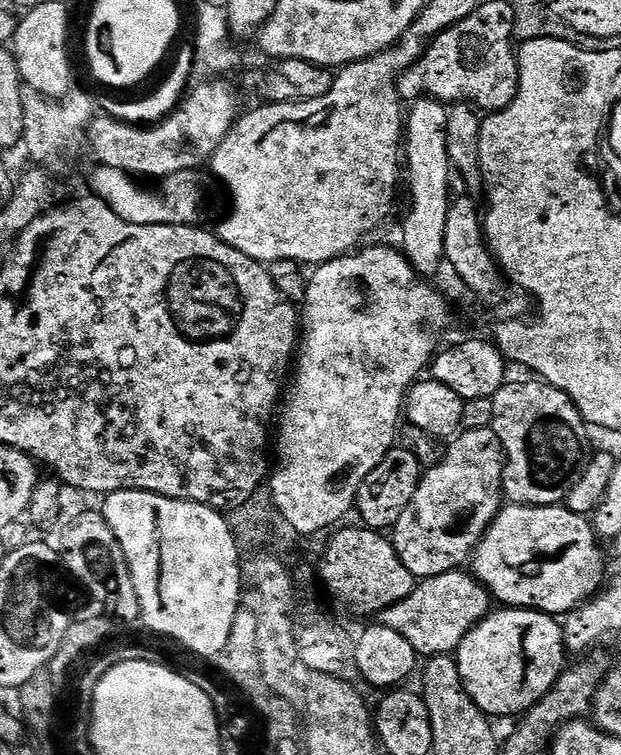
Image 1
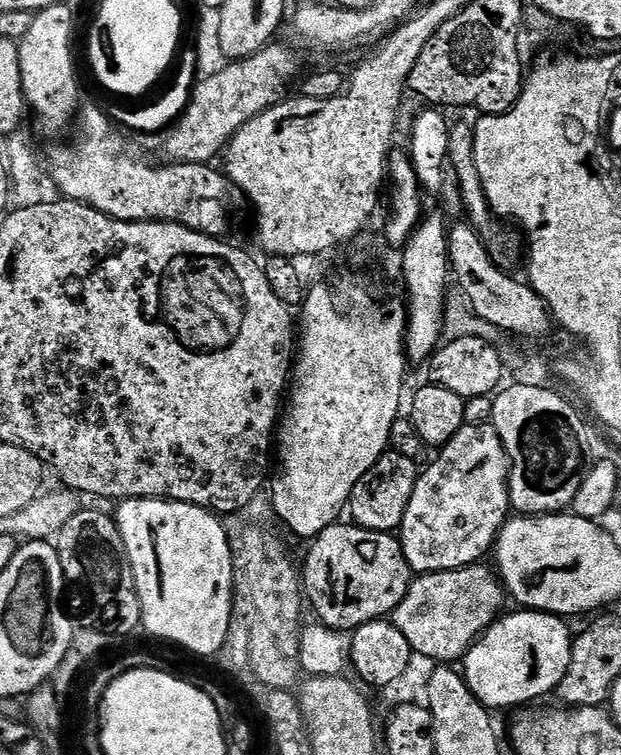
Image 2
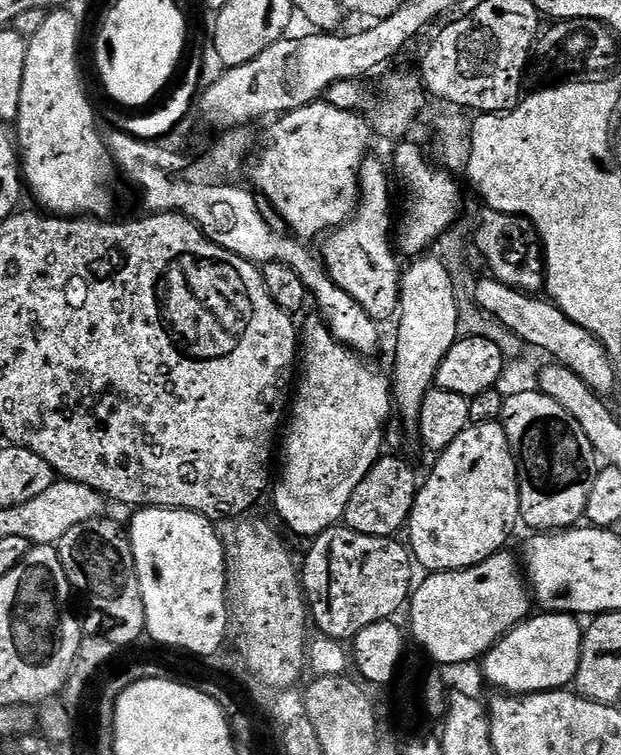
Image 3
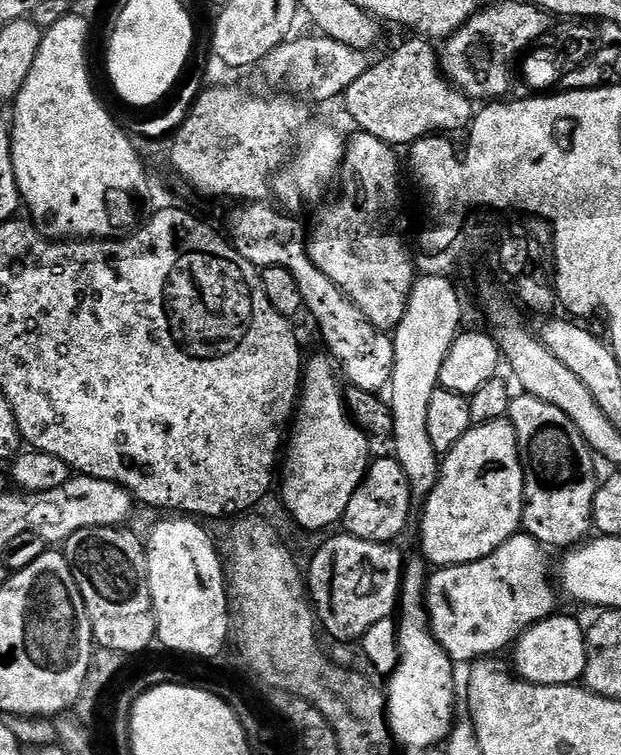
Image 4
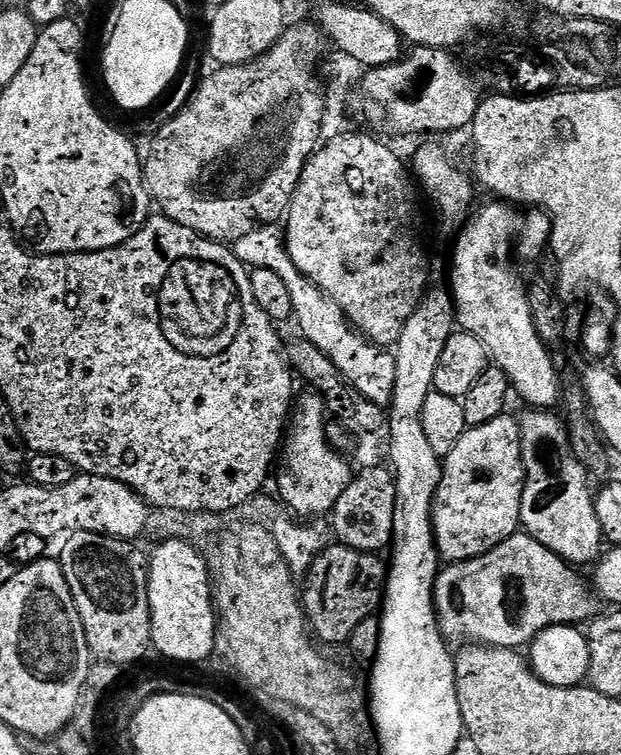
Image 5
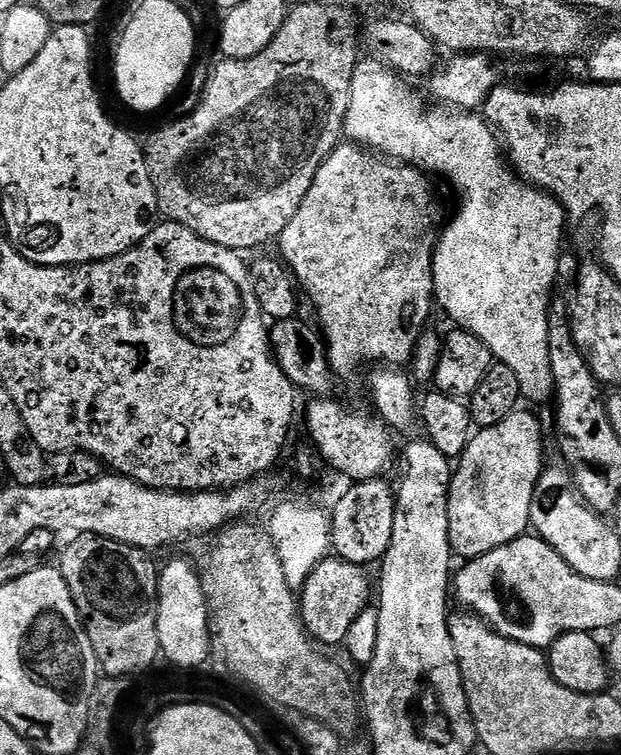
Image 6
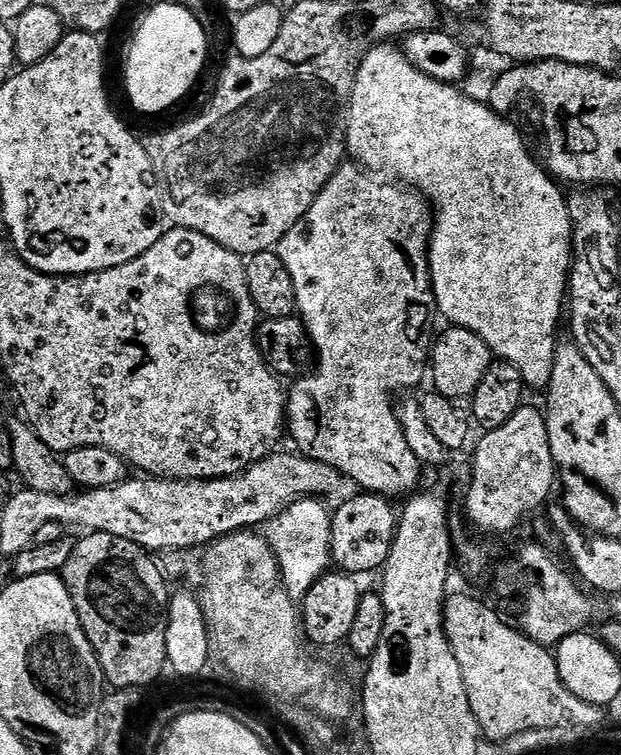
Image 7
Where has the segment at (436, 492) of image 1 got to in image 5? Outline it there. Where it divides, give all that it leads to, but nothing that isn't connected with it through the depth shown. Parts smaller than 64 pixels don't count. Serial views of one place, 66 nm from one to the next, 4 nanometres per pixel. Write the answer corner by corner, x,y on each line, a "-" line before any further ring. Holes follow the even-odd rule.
505,414
469,427
464,437
457,442
454,450
442,464
444,478
434,508
434,527
438,537
438,547
443,559
448,562
469,560
486,554
503,540
517,535
521,527
520,511
526,483
526,461
524,458
524,436
520,432
520,420

